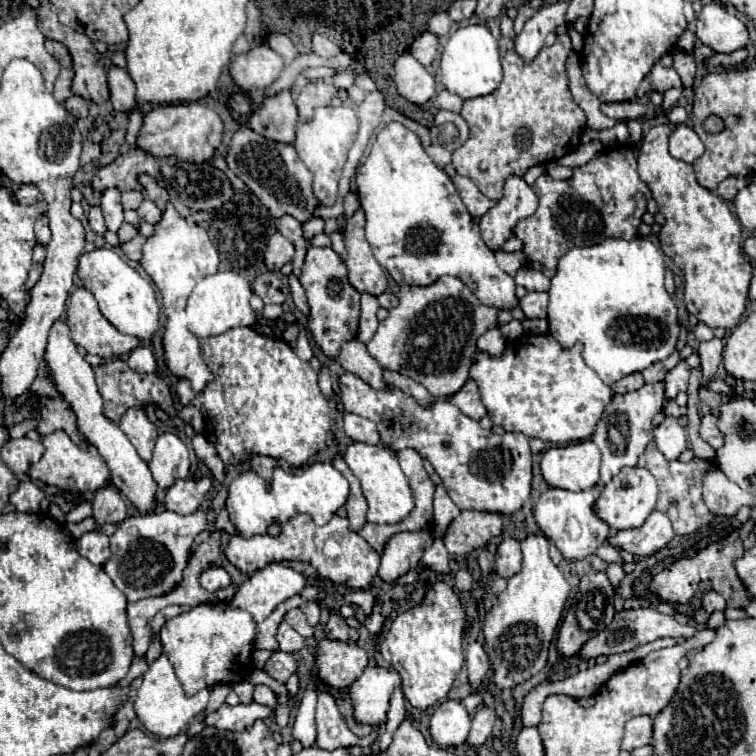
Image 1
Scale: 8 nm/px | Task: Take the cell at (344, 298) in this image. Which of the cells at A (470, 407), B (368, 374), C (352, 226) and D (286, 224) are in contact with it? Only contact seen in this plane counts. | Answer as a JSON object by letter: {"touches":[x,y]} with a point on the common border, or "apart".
{"A":"apart","B":{"touches":[341,346]},"C":{"touches":[348,280]},"D":{"touches":[304,260]}}

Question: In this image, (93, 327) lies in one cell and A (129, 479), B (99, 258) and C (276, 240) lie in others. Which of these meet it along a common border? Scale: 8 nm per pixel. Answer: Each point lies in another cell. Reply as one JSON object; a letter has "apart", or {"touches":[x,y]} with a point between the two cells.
{"A":{"touches":[69,333]},"B":{"touches":[107,318]},"C":"apart"}

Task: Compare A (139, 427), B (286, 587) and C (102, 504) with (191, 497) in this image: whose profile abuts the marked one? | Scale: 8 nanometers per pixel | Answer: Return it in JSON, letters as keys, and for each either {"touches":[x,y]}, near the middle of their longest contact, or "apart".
{"A":"apart","B":"apart","C":"apart"}

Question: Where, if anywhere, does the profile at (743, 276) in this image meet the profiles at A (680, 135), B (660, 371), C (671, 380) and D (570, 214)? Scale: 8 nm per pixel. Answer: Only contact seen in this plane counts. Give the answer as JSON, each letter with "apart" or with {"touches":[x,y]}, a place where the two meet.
{"A":{"touches":[671,154]},"B":"apart","C":"apart","D":{"touches":[639,175]}}

